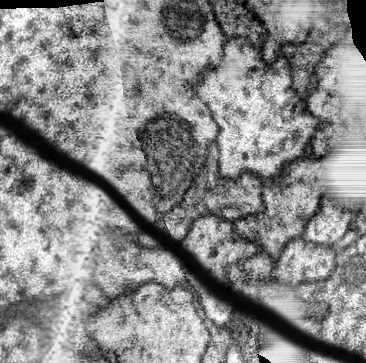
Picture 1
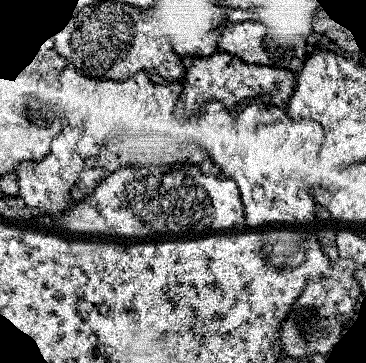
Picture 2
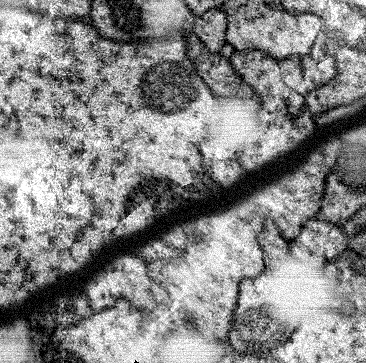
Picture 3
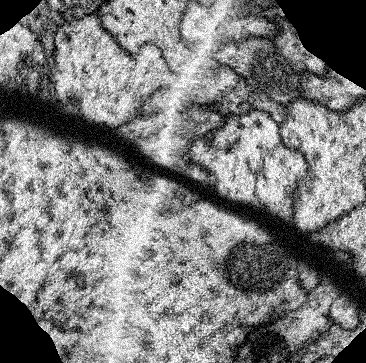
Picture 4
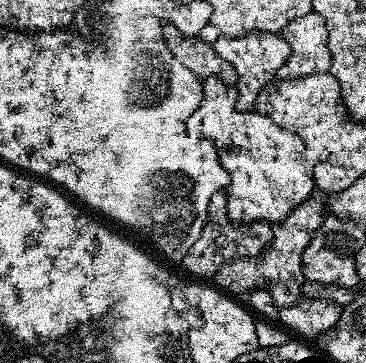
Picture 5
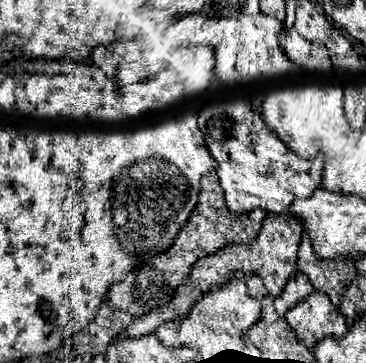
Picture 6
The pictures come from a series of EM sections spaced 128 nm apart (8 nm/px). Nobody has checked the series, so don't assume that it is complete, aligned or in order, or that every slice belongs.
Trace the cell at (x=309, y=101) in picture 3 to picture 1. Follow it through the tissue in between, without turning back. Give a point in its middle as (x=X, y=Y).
(x=304, y=57)

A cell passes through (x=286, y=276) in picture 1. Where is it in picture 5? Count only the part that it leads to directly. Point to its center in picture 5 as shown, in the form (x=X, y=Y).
(x=305, y=322)

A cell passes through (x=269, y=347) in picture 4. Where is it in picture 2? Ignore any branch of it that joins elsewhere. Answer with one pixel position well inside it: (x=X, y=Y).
(x=321, y=309)

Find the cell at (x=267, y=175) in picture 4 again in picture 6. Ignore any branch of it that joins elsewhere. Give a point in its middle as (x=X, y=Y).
(x=259, y=171)

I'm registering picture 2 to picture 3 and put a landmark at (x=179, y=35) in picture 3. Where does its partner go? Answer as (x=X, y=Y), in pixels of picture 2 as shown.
(x=317, y=268)

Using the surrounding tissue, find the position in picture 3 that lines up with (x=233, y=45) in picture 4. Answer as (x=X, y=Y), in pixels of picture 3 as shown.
(x=336, y=225)

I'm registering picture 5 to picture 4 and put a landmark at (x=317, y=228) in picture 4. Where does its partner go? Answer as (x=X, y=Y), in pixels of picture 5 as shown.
(x=284, y=80)

